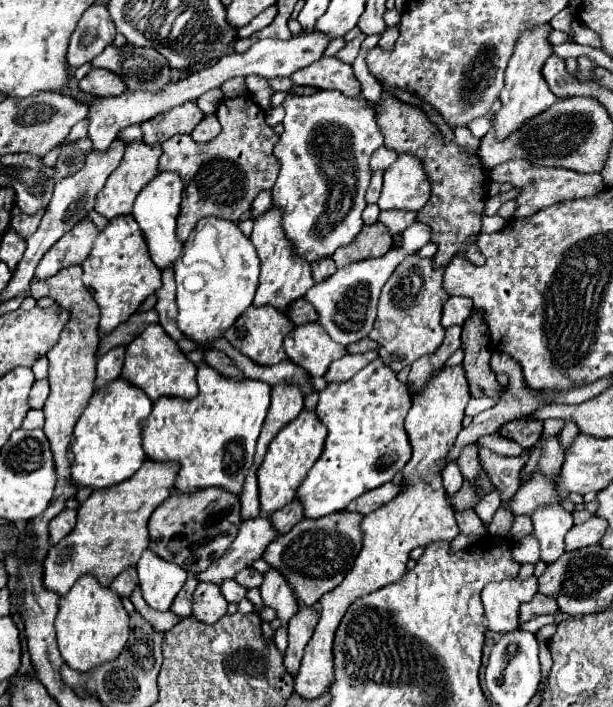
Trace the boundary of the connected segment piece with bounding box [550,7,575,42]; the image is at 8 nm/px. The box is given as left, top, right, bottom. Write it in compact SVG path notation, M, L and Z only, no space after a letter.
M571 7L564 8L562 11L560 11L558 14L556 14L552 20L550 21L550 24L553 29L565 32L567 35L571 36L571 40L569 42L574 42L573 40L573 32L570 28L571 22L575 18L575 11Z

